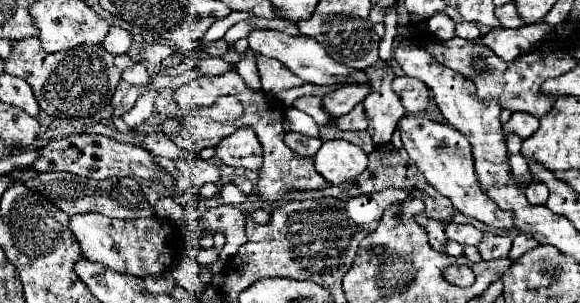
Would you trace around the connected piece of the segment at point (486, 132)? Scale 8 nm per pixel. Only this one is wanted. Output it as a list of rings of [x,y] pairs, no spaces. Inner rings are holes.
[[[400,41],[394,47],[394,59],[398,61],[398,65],[402,67],[402,71],[410,77],[418,77],[420,81],[424,81],[432,95],[434,101],[438,105],[438,109],[442,111],[442,115],[446,117],[446,121],[456,127],[472,145],[472,157],[474,157],[474,167],[476,167],[476,175],[482,187],[492,187],[492,185],[506,185],[508,177],[510,177],[510,163],[508,163],[508,155],[506,155],[506,141],[502,137],[502,123],[500,123],[500,109],[498,103],[486,103],[480,101],[474,95],[474,81],[462,77],[460,73],[440,65],[438,61],[434,61],[434,57],[424,49],[418,47],[412,41]]]

